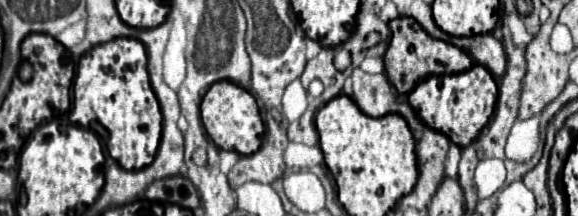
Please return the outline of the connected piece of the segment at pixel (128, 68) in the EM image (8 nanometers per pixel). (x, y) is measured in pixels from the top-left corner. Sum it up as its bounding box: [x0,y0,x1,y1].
[68,38,162,170]

